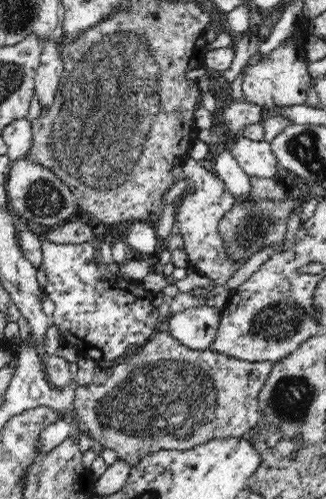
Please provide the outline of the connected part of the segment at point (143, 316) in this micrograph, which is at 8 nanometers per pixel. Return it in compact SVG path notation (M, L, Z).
M43 240L42 269L48 278L48 284L43 292L55 304L55 311L50 322L58 327L61 342L72 346L79 357L92 358L96 362L99 360L110 362L122 356L125 348L130 348L134 344L145 344L158 327L158 310L152 311L153 292L146 290L142 282L124 279L120 275L120 268L126 264L125 262L118 265L113 261L110 266L106 267L102 262L94 263L93 256L94 247L90 241L54 244Z

